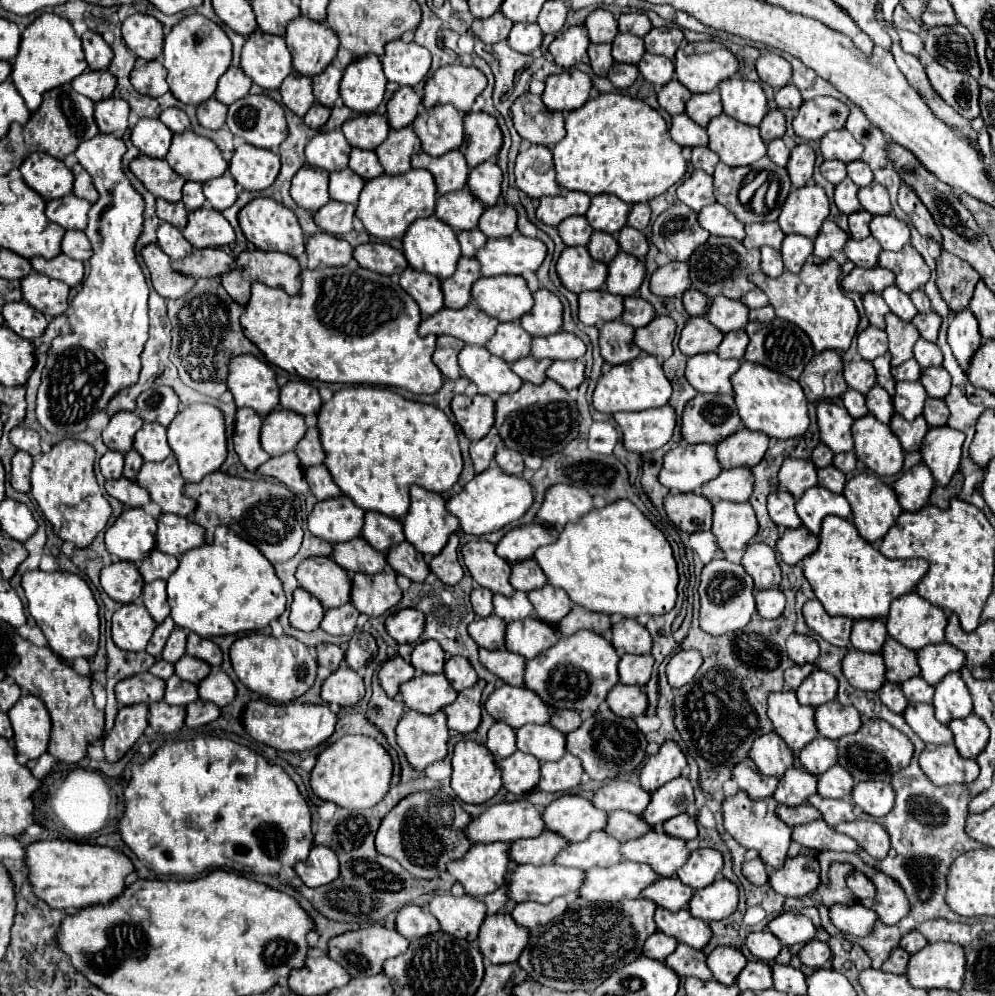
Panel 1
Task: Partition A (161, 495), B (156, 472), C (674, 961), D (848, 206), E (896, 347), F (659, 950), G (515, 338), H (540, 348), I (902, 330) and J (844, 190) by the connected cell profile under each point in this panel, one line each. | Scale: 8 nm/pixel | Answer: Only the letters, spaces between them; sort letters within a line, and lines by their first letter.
A B
C
D J
E I
F
G
H

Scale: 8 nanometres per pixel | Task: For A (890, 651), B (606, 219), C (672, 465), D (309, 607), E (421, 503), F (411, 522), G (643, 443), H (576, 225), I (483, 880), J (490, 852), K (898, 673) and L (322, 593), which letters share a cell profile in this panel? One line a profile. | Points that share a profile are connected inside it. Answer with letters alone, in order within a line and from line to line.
A K
B
C
D
E F
G
H
I J
L

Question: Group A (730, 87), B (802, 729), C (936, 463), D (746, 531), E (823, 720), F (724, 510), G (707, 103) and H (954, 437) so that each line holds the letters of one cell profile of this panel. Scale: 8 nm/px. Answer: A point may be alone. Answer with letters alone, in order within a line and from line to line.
A
B
C H
D F
E
G

